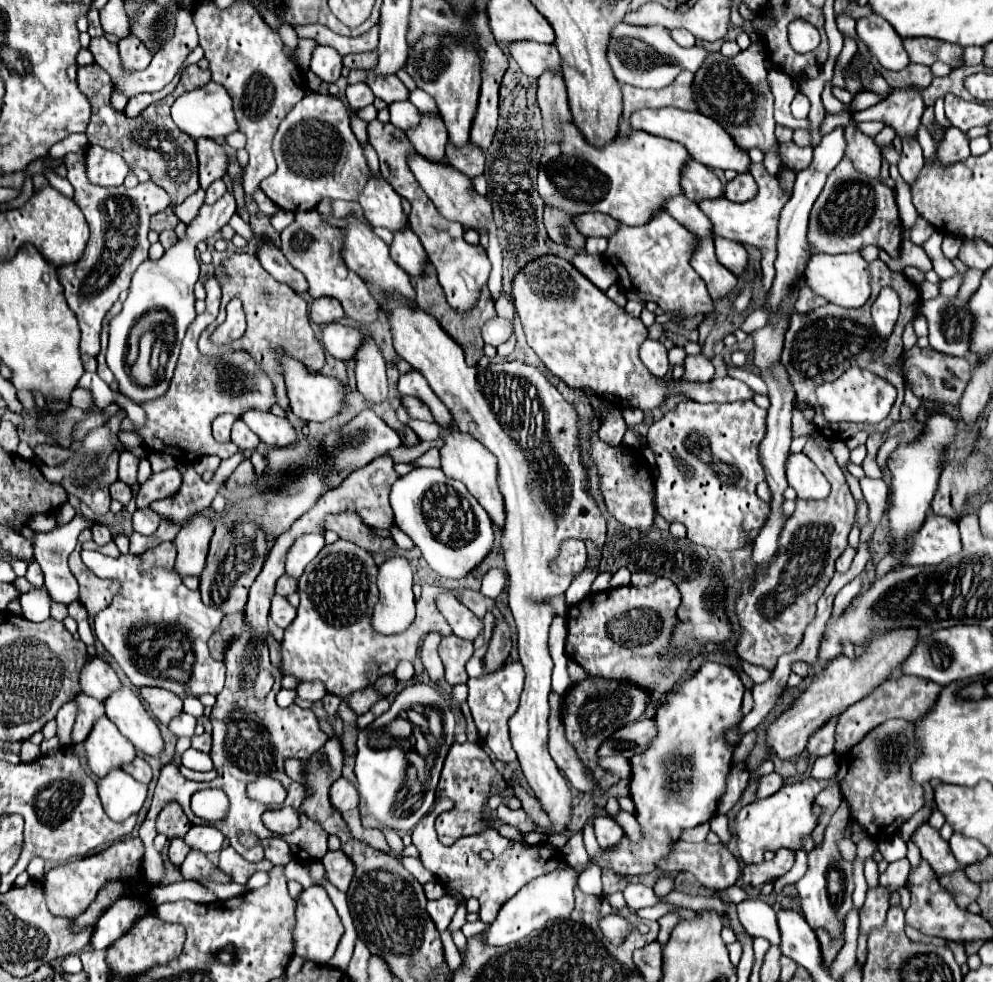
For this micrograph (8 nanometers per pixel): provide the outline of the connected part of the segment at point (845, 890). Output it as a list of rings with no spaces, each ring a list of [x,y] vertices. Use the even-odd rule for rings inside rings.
[[[841,805],[839,811],[833,815],[827,831],[825,831],[825,841],[819,847],[815,847],[813,851],[809,851],[809,869],[807,869],[807,873],[803,875],[803,879],[799,879],[795,883],[795,887],[797,887],[799,895],[801,895],[803,915],[805,915],[807,923],[809,923],[809,927],[813,931],[825,929],[831,939],[843,939],[845,937],[845,917],[853,909],[853,901],[851,901],[853,863],[847,863],[841,857],[841,853],[837,851],[837,841],[843,837],[847,821],[849,821],[849,813]],[[831,879],[835,879],[835,887],[831,885]]]

